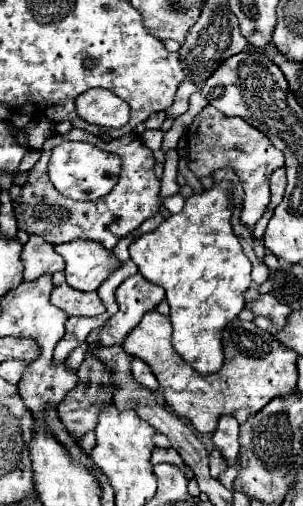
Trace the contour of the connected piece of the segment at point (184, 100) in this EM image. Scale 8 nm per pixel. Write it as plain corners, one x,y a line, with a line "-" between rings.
183,81
181,87
177,89
177,95
175,95
175,101
173,101
173,107
169,107
165,113
167,117
175,119
179,115
183,115
187,111
187,103
189,103
189,97
199,89
199,85
191,83
191,81

